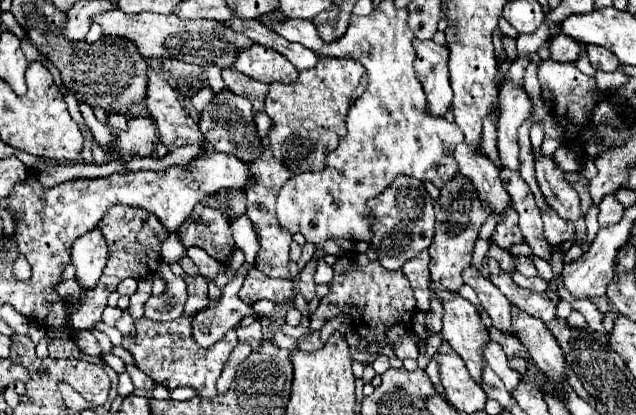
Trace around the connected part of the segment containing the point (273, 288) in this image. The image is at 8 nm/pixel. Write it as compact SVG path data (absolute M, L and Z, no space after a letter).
M250 269L248 277L244 279L244 285L240 289L240 299L248 305L252 305L260 299L268 299L276 305L288 305L292 295L294 295L292 281L272 279L256 269Z

